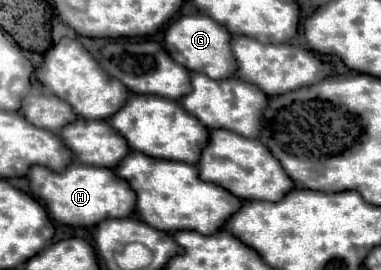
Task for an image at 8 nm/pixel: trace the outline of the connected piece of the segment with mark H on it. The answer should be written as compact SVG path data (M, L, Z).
M70 162L64 172L54 172L46 166L30 166L26 178L30 180L30 194L46 204L48 214L56 222L66 226L96 226L104 218L126 218L134 212L136 194L132 194L128 182L116 178L110 168Z

